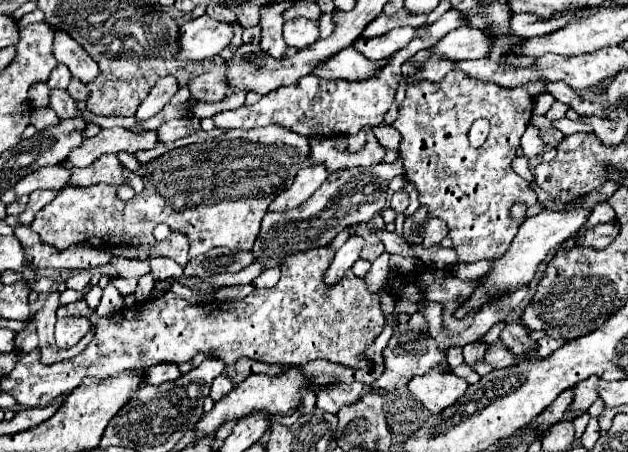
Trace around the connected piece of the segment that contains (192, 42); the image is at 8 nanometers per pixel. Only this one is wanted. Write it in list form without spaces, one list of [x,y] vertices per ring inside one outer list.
[[[206,16],[184,22],[180,28],[180,58],[184,60],[208,60],[218,56],[234,36],[232,24]]]

